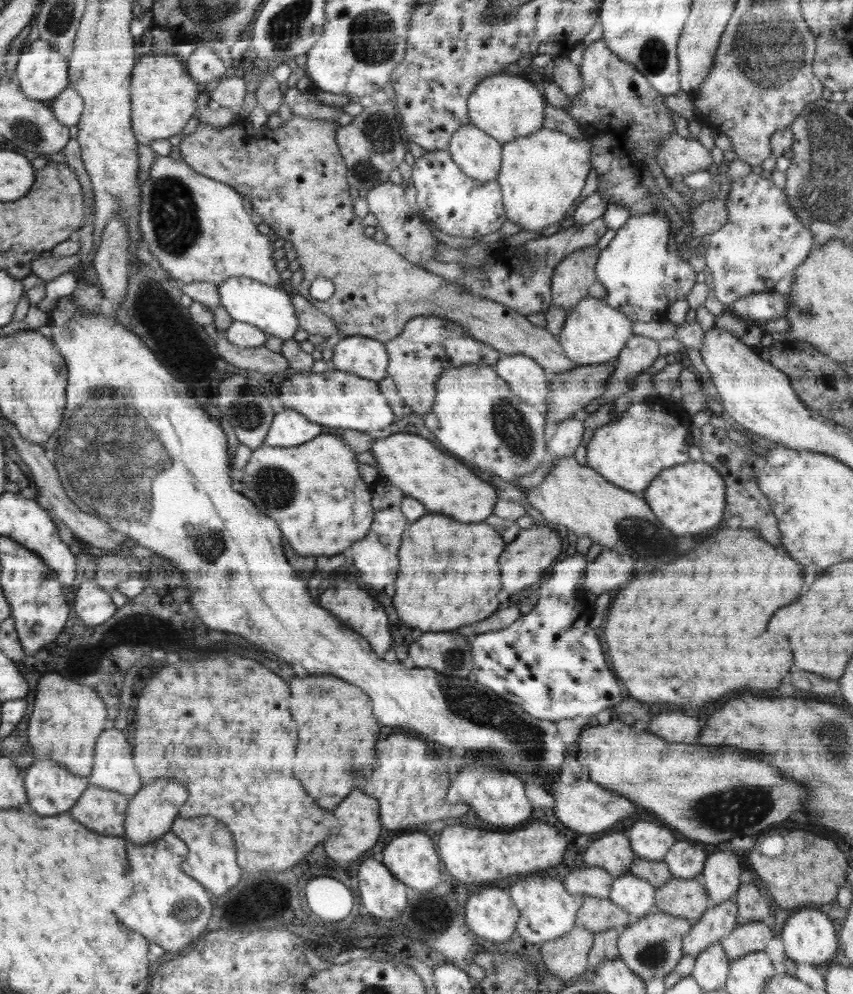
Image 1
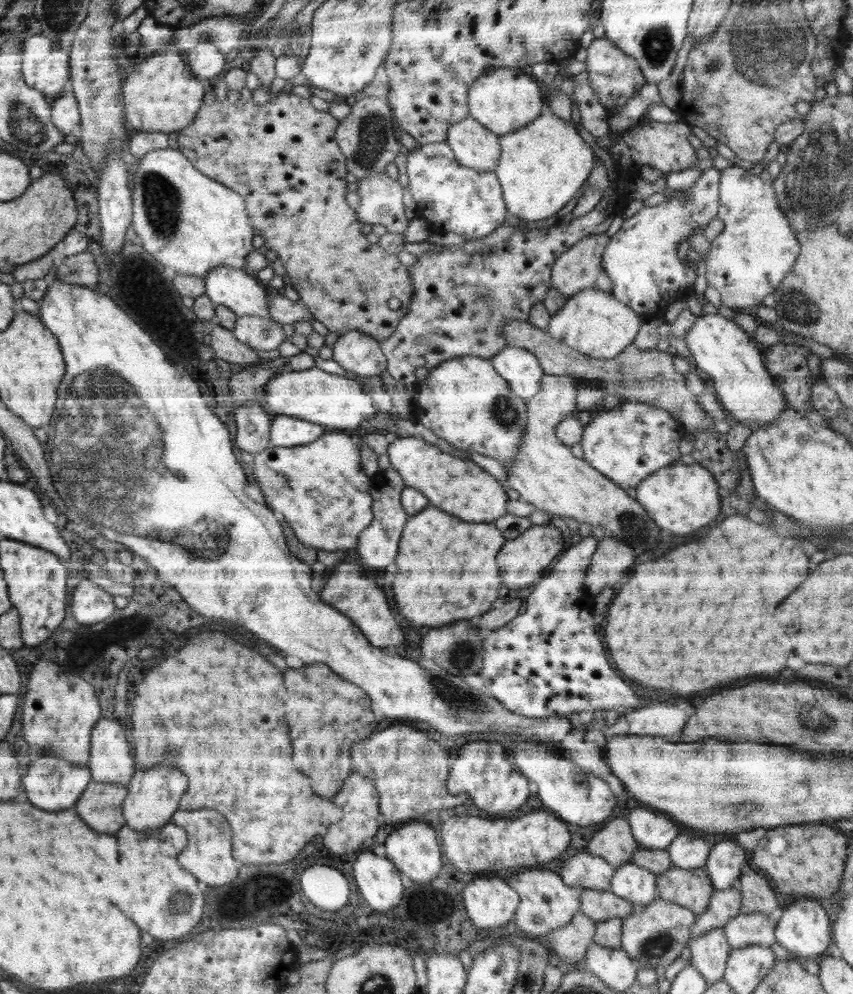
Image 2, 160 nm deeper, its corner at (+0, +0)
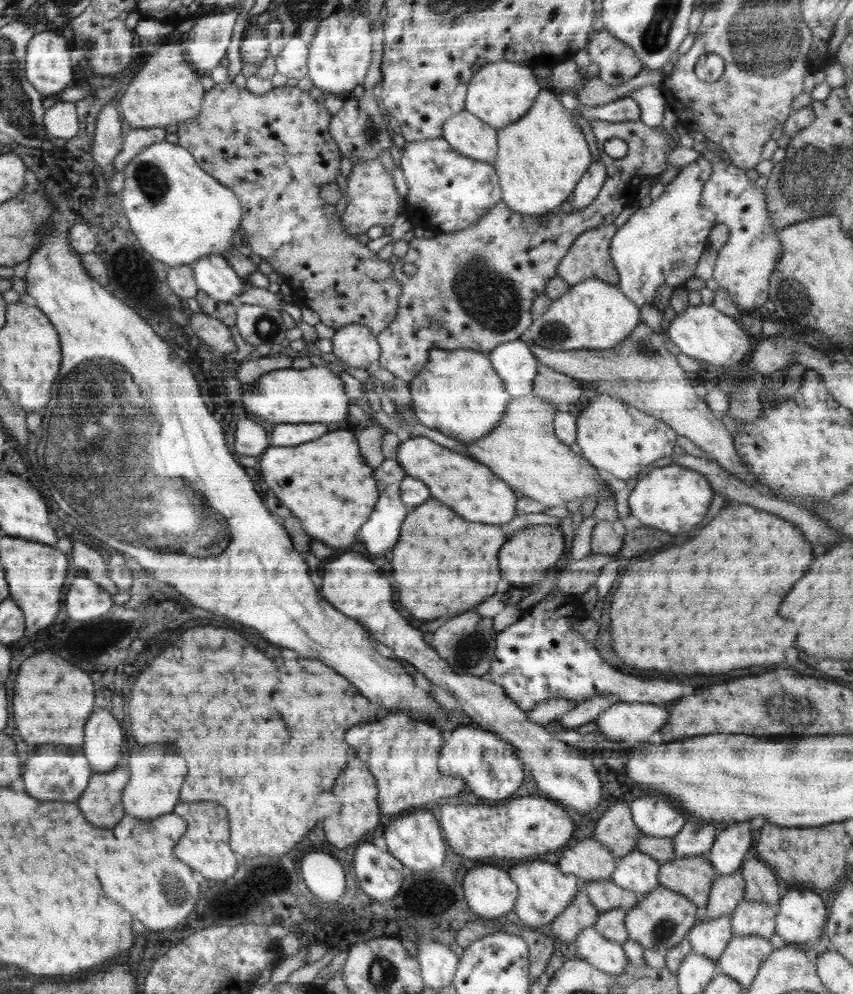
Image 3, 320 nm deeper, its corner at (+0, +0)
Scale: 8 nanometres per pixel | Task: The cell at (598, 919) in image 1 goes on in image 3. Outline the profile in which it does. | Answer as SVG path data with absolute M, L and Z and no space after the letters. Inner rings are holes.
M611 880L586 882L583 887L590 903L599 913L616 910L616 908L630 910L639 904L638 896L634 892L616 887Z

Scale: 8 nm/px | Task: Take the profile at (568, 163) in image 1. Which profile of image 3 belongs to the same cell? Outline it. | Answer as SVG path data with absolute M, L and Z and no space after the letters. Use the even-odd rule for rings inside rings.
M542 87L530 110L515 123L497 131L497 155L492 163L501 186L501 199L522 215L543 215L554 208L566 207L566 198L573 192L576 183L593 164L592 154L576 117L564 108L558 91Z

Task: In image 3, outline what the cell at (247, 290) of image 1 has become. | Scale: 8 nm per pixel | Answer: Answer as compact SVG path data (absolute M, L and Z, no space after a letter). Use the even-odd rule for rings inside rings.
M208 255L192 264L192 272L199 290L218 303L235 304L247 290L247 278L241 277L222 255Z

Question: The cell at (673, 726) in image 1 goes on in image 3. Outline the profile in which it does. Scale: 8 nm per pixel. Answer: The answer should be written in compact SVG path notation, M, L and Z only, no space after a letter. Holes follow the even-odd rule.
M619 700L616 704L602 712L594 721L595 725L598 726L598 734L606 734L610 740L624 740L624 738L644 740L650 734L654 734L666 720L668 720L668 712L662 710L662 706L627 703Z

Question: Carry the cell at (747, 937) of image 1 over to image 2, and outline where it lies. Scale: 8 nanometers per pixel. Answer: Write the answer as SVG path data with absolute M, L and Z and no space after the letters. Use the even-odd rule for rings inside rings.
M756 912L732 918L723 930L732 949L748 945L771 946L776 942L775 924L769 914Z

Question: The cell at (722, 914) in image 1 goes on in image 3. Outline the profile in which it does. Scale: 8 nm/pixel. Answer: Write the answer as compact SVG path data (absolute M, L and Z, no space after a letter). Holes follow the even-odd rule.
M739 869L730 876L719 876L712 884L706 908L706 914L700 920L716 920L720 916L731 915L743 901L745 881Z

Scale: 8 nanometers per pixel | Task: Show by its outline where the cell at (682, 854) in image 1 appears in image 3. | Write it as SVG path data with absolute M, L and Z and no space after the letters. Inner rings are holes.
M686 821L673 837L675 858L704 856L709 853L716 839L716 828L702 822Z

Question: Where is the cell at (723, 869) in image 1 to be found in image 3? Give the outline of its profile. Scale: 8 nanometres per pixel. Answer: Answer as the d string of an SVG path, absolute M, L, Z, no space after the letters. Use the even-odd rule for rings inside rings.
M750 820L727 826L716 836L708 860L717 876L730 876L741 869L752 844Z

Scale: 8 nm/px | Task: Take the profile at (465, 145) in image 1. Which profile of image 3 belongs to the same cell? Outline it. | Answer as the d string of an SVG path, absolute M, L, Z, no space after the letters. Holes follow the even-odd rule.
M464 108L446 120L441 137L461 155L492 164L497 155L497 131Z

